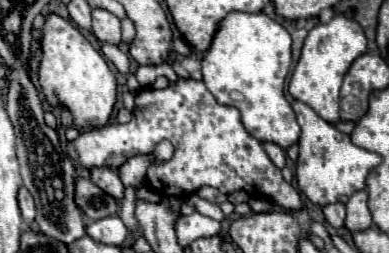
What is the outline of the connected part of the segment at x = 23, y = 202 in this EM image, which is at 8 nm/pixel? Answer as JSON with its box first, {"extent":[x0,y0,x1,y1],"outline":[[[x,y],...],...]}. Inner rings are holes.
{"extent":[17,187,35,225],"outline":[[[21,187],[17,199],[19,199],[19,209],[21,209],[21,215],[23,215],[23,221],[27,225],[31,225],[33,219],[35,219],[35,203],[33,203],[31,193],[25,187]]]}

